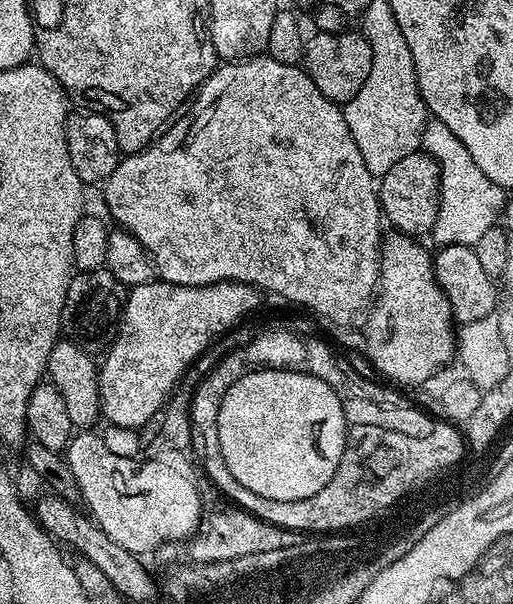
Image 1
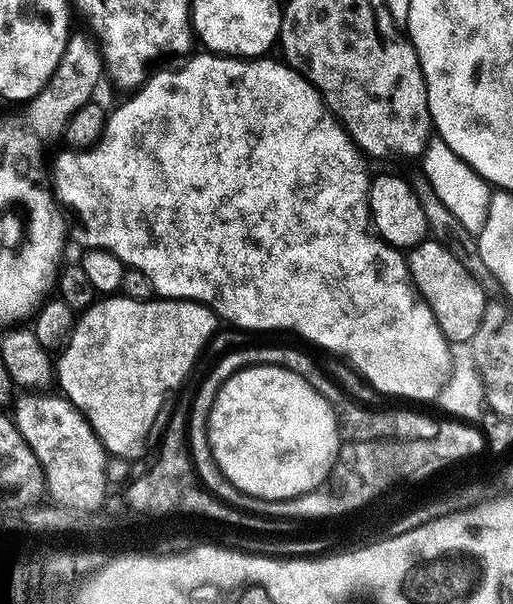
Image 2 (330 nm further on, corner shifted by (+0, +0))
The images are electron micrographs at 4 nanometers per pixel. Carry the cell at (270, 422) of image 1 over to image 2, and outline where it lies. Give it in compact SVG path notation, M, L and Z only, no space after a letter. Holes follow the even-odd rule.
M265 364L242 369L218 390L208 419L208 437L222 474L226 474L238 490L263 500L289 500L304 492L313 492L332 472L342 443L340 421L330 402L326 402L306 378Z

